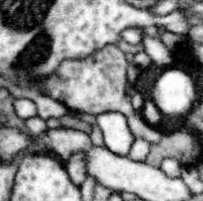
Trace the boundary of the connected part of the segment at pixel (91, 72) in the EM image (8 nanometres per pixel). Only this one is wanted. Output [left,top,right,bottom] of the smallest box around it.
[42,46,162,142]

